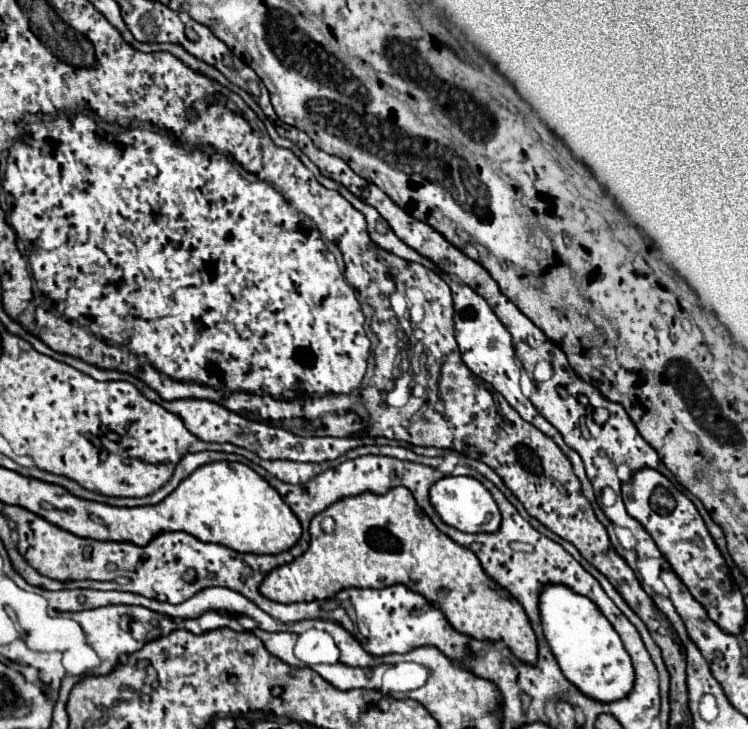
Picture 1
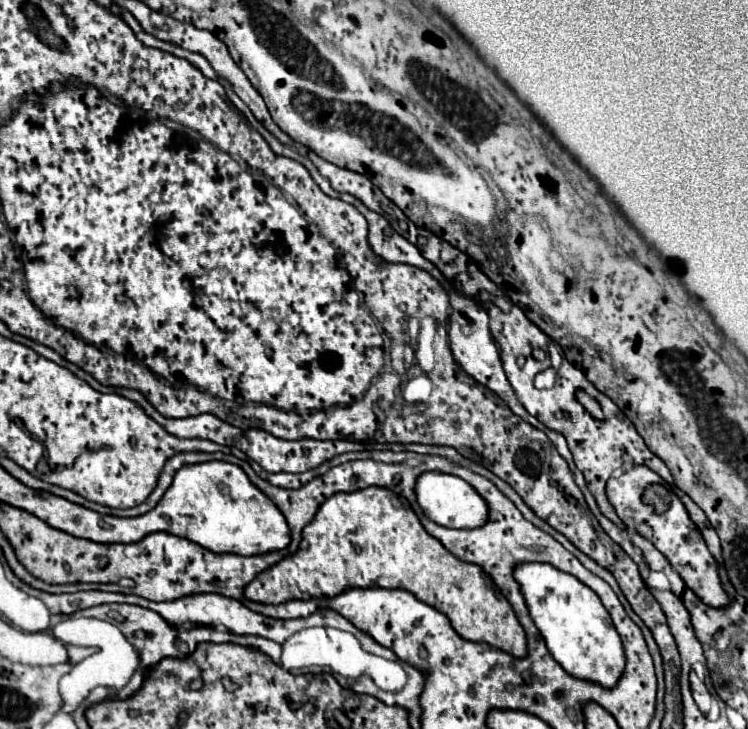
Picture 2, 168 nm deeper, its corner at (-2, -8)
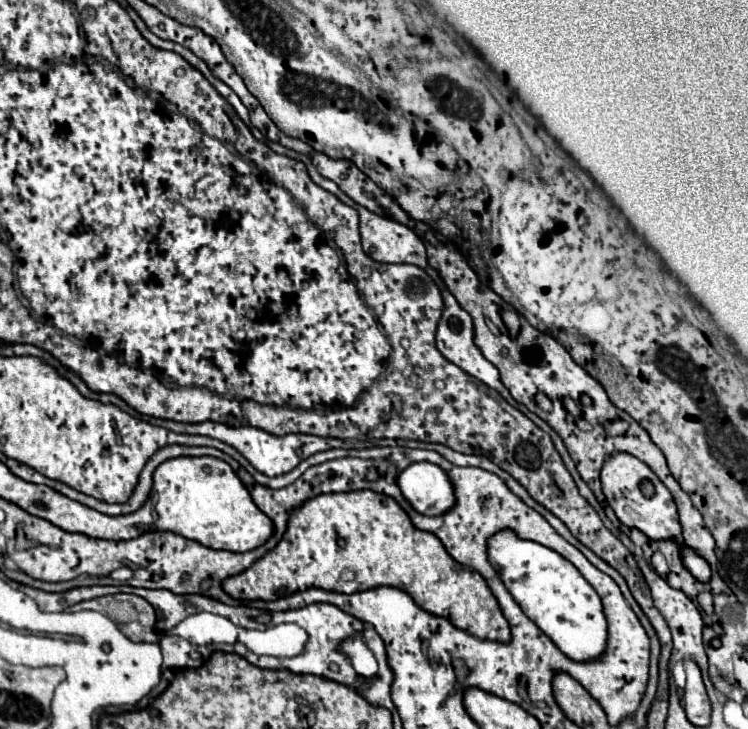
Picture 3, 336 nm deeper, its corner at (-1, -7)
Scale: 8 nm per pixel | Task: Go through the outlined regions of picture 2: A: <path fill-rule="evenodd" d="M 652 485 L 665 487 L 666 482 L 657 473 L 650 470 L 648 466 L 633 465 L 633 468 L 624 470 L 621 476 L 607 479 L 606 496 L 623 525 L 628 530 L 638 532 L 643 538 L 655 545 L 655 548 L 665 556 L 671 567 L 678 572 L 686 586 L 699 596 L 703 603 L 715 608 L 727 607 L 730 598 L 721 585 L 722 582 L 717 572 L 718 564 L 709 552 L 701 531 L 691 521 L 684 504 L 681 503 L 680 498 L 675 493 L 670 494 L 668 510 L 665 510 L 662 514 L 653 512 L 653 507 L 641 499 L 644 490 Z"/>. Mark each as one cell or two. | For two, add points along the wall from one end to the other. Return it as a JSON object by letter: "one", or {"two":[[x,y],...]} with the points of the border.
{"A":"one"}

